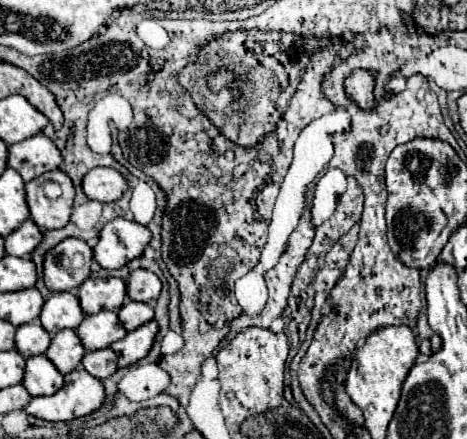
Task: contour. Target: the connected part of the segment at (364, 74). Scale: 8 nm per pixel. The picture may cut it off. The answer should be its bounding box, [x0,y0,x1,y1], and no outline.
[344,69,376,111]

